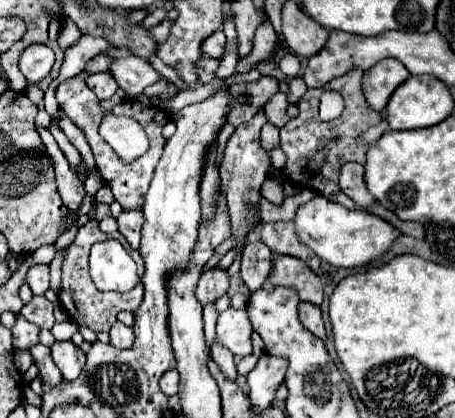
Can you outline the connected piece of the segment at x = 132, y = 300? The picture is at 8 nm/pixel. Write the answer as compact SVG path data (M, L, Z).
M90 220L86 222L78 234L76 234L76 240L66 246L66 252L64 252L64 262L62 262L62 280L60 280L60 290L58 290L58 298L60 298L60 304L64 306L64 310L70 314L70 318L74 318L78 324L86 324L90 330L94 332L108 332L110 326L116 322L116 314L120 310L136 310L140 304L142 304L142 296L144 296L144 286L138 284L136 288L132 288L130 292L100 292L90 274L88 274L88 256L90 256L90 248L92 244L96 242L102 242L102 240L110 240L110 238L116 238L122 242L122 246L128 250L128 254L136 260L138 264L138 276L144 276L144 260L140 256L138 250L132 250L130 244L124 240L122 234L116 234L116 236L108 236L104 234L100 228L98 228L98 222L96 220Z

